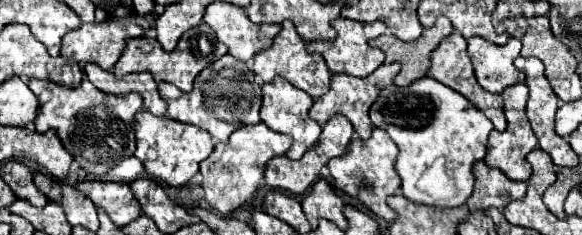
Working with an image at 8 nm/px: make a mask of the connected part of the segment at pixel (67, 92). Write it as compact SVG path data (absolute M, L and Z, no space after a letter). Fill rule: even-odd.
M86 77L78 87L64 87L64 85L48 85L52 81L30 79L28 87L38 97L38 117L36 117L36 131L44 133L54 129L62 139L68 153L80 163L80 167L88 173L104 175L112 167L116 167L126 157L134 155L134 115L142 107L142 97L136 93L128 95L108 95L96 89Z

